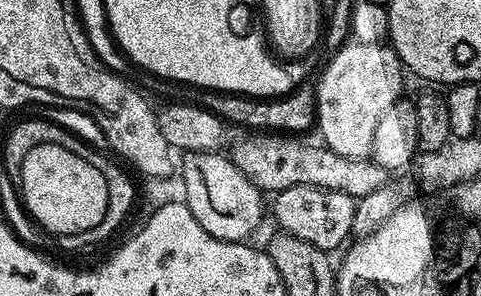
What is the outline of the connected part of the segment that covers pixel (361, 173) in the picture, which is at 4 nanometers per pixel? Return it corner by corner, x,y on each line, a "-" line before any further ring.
292,137
266,138
270,139
242,139
232,152
236,166
264,193
277,193
289,187
304,185
343,191
359,200
368,197
368,193
376,193
388,183
386,168
375,163
373,158
341,156
325,145
309,147
306,143
296,143

